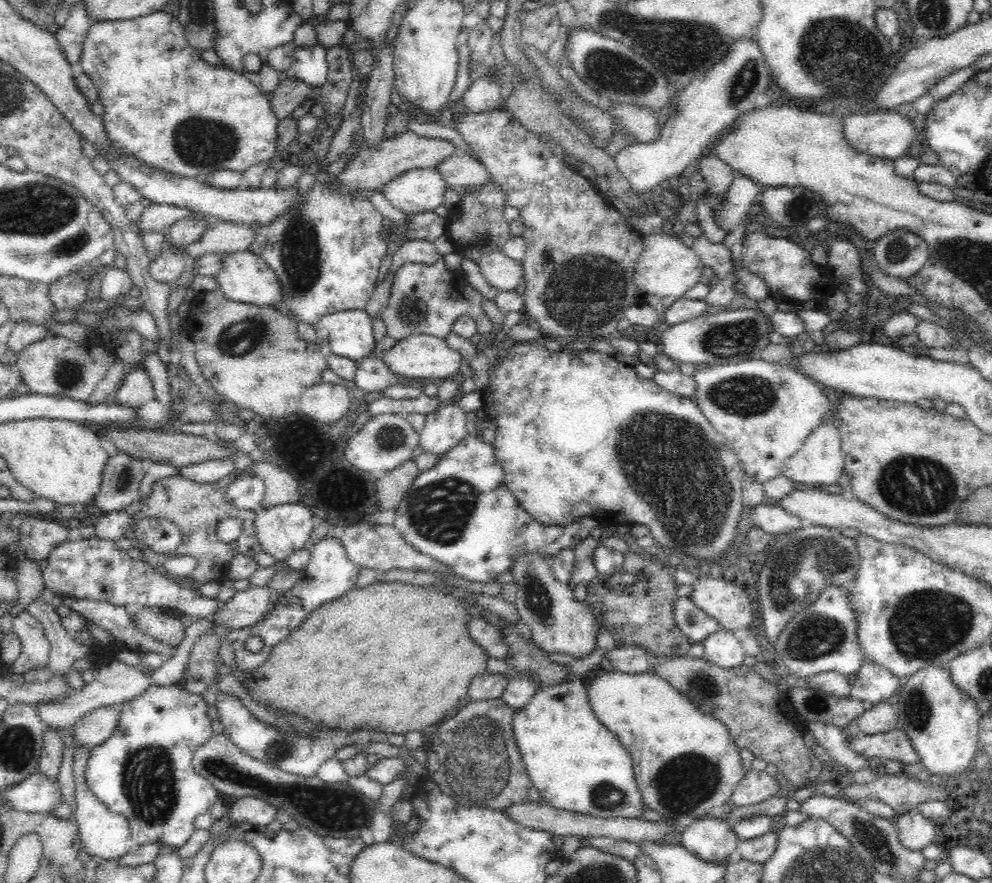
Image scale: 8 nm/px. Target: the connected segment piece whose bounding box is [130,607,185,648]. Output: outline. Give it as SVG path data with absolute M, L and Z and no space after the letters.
M143 607L138 613L130 616L132 624L138 630L171 647L177 647L184 638L185 627L172 614L163 614L157 609Z

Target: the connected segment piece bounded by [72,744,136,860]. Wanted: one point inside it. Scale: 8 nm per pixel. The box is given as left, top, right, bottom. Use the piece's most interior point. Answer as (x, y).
(104, 833)

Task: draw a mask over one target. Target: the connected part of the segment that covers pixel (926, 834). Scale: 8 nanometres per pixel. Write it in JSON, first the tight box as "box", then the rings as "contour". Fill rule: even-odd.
{"box":[895,809,938,851],"contour":[[[916,809],[901,813],[895,825],[902,845],[913,851],[920,851],[925,846],[934,843],[938,829],[937,825]]]}

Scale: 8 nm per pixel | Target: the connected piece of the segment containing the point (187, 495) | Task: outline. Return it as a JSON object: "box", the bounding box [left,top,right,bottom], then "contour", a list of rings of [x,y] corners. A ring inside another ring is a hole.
{"box":[133,475,261,591],"contour":[[[176,475],[170,478],[164,478],[160,480],[154,490],[149,495],[149,498],[145,500],[145,506],[133,516],[136,521],[141,520],[142,518],[166,518],[168,521],[172,522],[183,534],[182,542],[180,546],[177,546],[172,552],[169,553],[154,553],[153,550],[144,548],[144,560],[154,567],[154,570],[165,573],[165,566],[163,564],[166,562],[166,559],[174,558],[178,555],[188,555],[193,556],[198,561],[196,570],[189,574],[188,576],[175,576],[172,577],[170,574],[167,574],[169,578],[174,580],[180,587],[188,588],[194,591],[198,591],[202,584],[205,584],[209,581],[222,581],[230,568],[230,562],[234,558],[235,554],[245,554],[246,556],[252,556],[261,551],[260,541],[256,536],[256,530],[254,522],[256,520],[256,512],[252,510],[239,510],[238,508],[232,506],[228,499],[226,499],[226,488],[231,484],[233,476],[225,477],[214,484],[204,483],[199,484],[182,476]],[[227,518],[235,518],[242,522],[242,532],[236,538],[235,541],[230,543],[224,543],[216,535],[218,524]]]}

